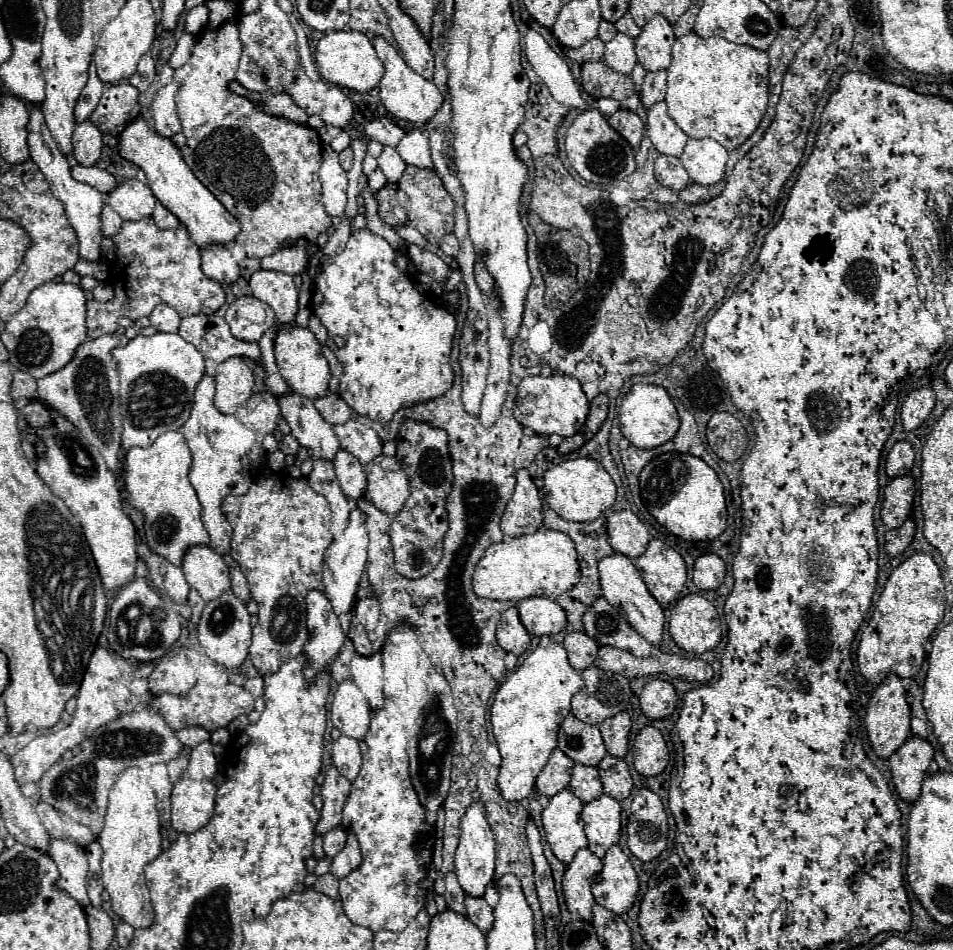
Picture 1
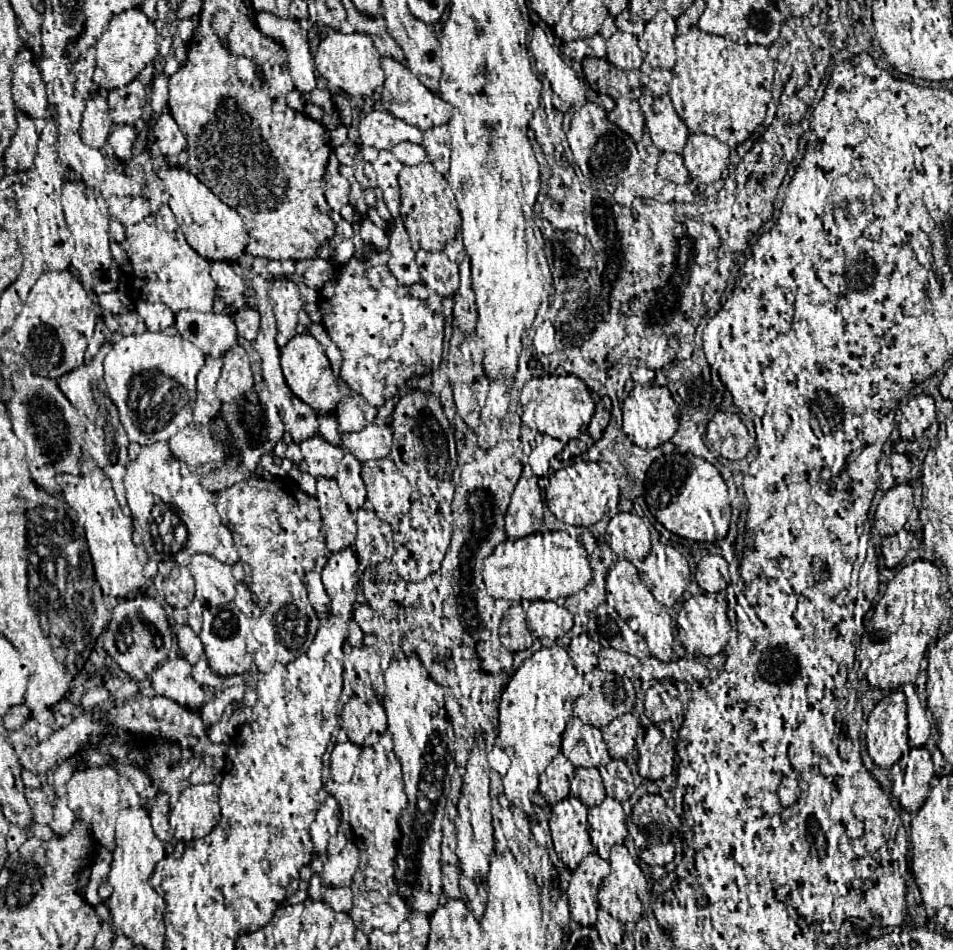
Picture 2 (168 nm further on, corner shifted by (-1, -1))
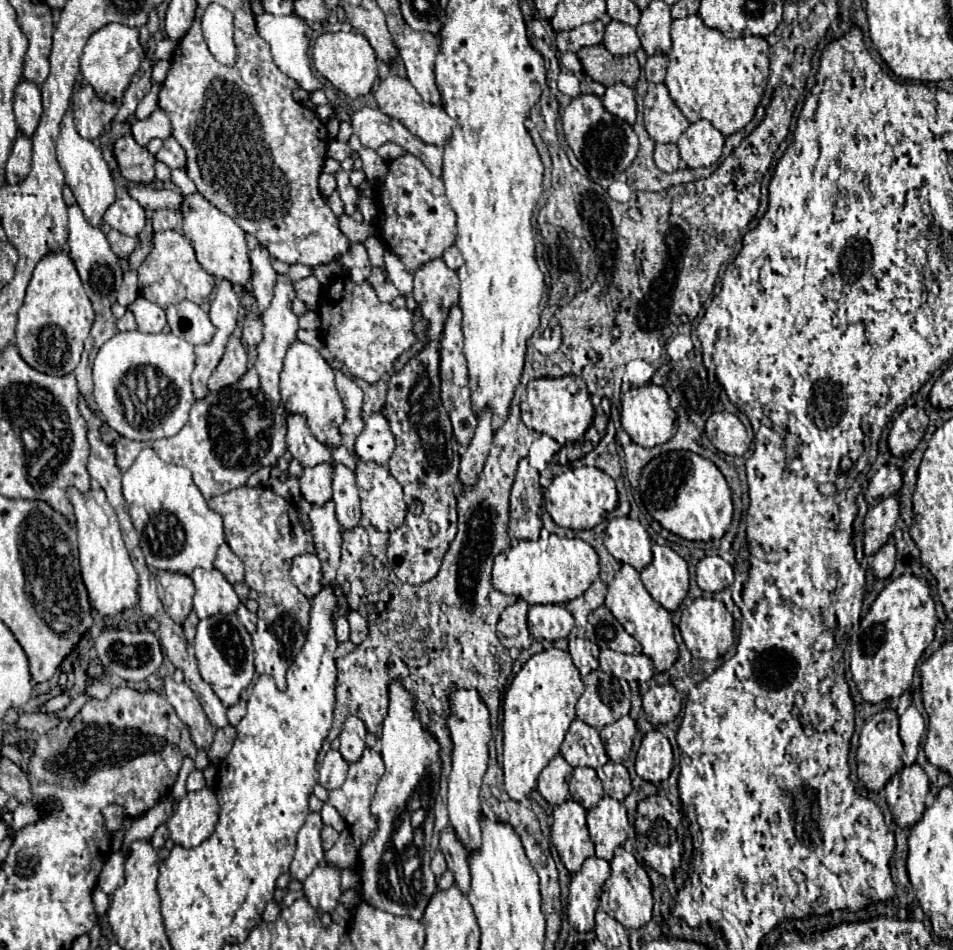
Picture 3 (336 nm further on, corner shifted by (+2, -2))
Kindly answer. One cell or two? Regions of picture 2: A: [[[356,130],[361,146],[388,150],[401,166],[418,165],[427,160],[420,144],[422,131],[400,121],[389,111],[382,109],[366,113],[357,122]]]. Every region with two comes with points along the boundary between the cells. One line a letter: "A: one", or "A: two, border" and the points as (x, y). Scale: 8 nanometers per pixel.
A: two, border (419, 144), (410, 140), (403, 140), (387, 149)

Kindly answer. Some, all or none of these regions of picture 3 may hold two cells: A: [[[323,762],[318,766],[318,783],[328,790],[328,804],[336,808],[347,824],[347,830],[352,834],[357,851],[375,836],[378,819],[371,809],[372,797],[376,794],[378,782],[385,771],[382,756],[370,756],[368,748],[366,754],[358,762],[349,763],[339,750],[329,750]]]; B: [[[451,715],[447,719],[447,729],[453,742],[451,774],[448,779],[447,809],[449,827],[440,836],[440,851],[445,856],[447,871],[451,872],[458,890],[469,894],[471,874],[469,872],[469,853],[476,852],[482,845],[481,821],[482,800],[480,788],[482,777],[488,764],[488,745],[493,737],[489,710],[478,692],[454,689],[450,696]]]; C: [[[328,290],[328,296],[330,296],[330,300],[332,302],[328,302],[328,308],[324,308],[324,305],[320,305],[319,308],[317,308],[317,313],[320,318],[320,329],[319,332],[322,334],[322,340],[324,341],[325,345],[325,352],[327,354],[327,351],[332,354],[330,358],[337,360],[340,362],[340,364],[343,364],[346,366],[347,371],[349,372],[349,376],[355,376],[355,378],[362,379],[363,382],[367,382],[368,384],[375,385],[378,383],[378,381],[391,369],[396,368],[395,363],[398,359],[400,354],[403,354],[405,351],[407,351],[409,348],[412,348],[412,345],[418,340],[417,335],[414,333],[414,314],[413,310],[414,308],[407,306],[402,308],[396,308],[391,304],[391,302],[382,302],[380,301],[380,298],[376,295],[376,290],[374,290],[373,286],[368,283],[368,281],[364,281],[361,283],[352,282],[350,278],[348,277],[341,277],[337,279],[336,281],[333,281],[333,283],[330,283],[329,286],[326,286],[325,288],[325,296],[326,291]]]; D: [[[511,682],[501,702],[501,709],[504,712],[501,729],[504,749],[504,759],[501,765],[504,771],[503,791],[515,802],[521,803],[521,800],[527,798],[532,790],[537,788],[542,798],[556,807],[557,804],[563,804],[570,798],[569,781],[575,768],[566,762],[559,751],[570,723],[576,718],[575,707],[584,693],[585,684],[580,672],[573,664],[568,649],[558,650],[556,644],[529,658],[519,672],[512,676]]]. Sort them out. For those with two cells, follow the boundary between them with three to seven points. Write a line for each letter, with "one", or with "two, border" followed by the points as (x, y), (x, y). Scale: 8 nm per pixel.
A: two, border (349, 763), (341, 786), (328, 790)
B: two, border (449, 827), (458, 840), (468, 853)
C: one
D: two, border (559, 753), (539, 772), (539, 776), (536, 779), (536, 787)

